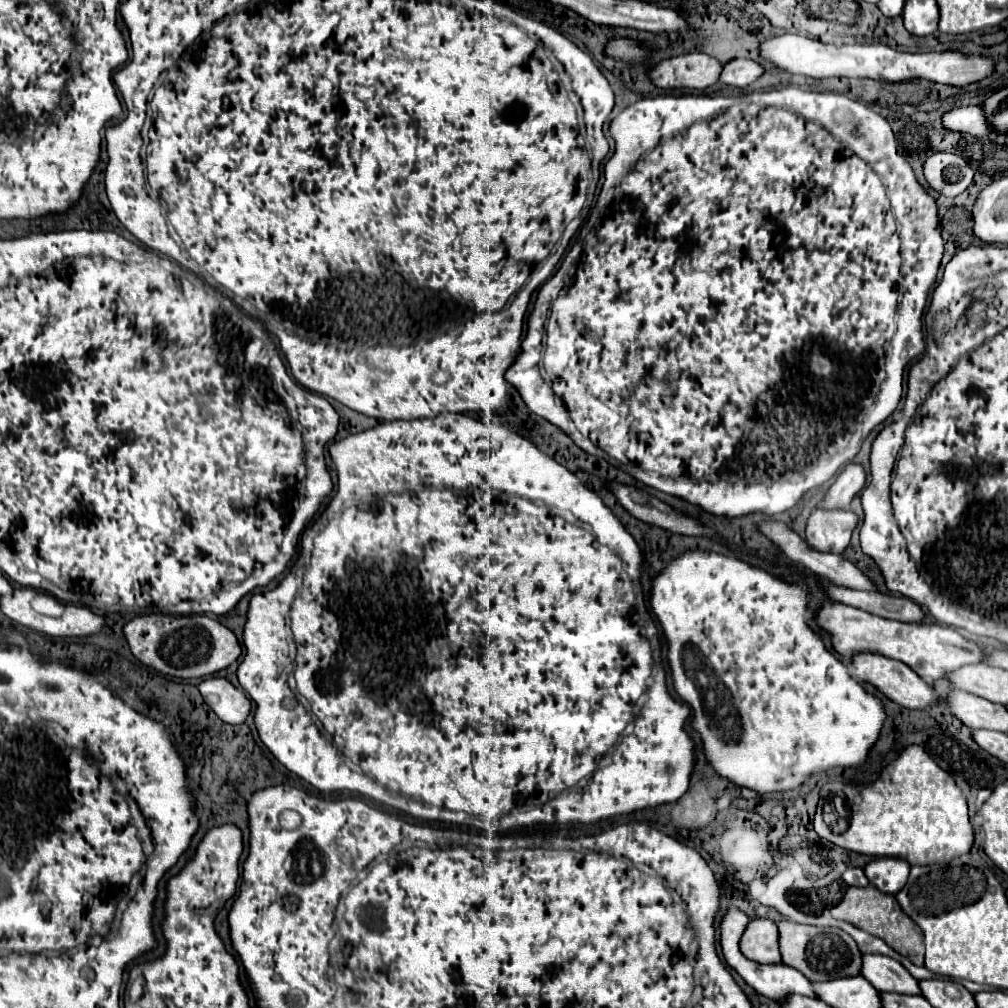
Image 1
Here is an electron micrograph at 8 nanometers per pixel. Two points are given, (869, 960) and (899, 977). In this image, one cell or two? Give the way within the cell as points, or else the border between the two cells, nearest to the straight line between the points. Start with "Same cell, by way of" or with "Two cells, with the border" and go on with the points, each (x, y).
Same cell, by way of (898, 978)

